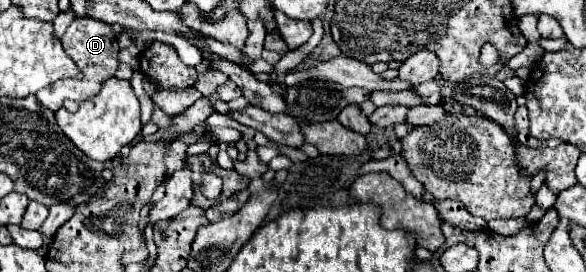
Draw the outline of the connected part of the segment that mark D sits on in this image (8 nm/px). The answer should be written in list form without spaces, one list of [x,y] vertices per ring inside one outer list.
[[[76,18],[66,34],[60,38],[62,40],[62,46],[66,50],[68,56],[72,56],[72,60],[78,64],[78,68],[82,70],[82,78],[80,80],[58,80],[54,82],[52,86],[46,86],[42,90],[36,92],[36,98],[38,102],[44,106],[44,108],[50,108],[52,112],[56,112],[64,100],[74,100],[74,102],[82,102],[94,94],[100,92],[100,86],[104,80],[112,78],[118,70],[118,38],[112,30],[110,24],[104,24],[100,20],[94,20],[94,18]]]

